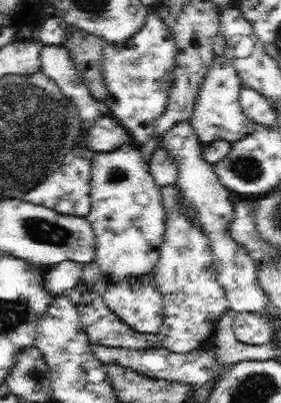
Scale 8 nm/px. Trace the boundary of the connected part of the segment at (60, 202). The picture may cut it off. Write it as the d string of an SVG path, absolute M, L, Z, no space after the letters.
M75 148L73 156L67 159L67 164L63 164L55 173L51 174L47 180L32 188L20 196L31 204L37 204L45 208L51 208L58 214L84 217L91 212L90 182L92 158L96 152L88 151L88 148Z

